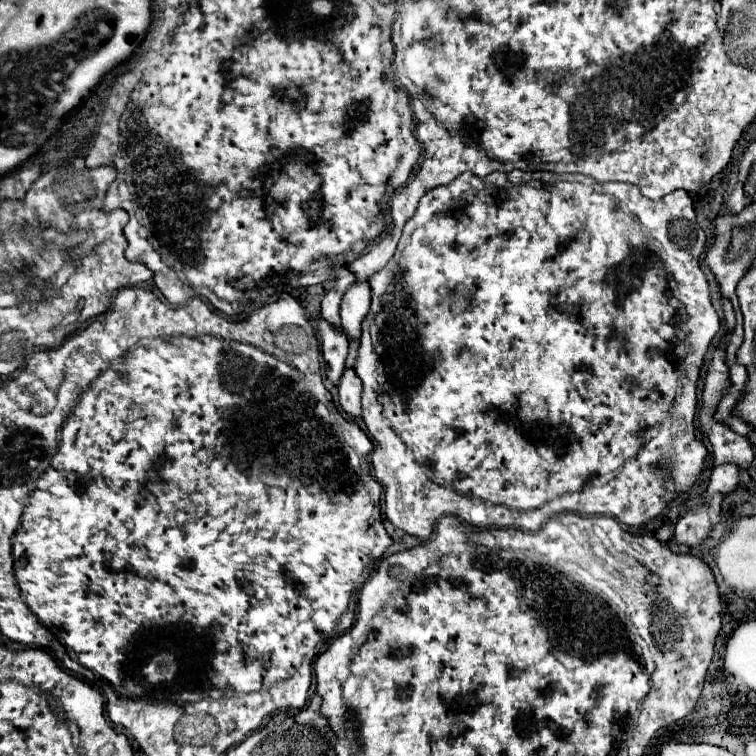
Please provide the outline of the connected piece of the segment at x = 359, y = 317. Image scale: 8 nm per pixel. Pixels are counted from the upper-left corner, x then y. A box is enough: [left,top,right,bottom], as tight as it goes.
[341,282,371,366]

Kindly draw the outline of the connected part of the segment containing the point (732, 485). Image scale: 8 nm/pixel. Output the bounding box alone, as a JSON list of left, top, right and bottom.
[707,462,739,494]

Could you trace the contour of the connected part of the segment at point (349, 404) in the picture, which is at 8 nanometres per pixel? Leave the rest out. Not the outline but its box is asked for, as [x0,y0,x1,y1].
[339,368,361,418]

